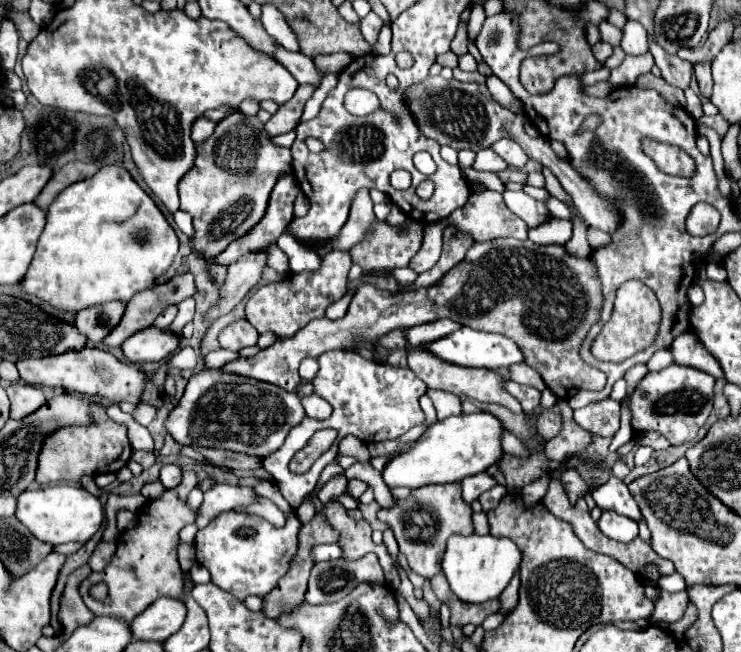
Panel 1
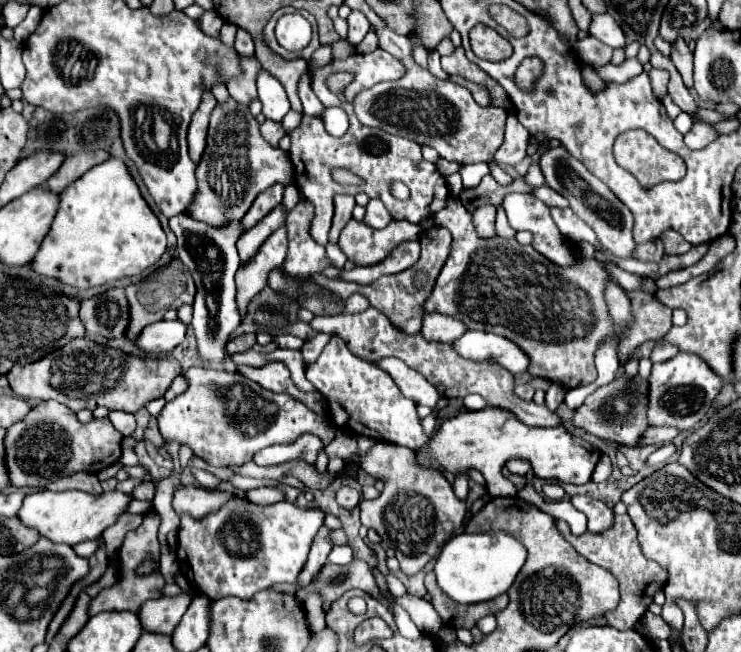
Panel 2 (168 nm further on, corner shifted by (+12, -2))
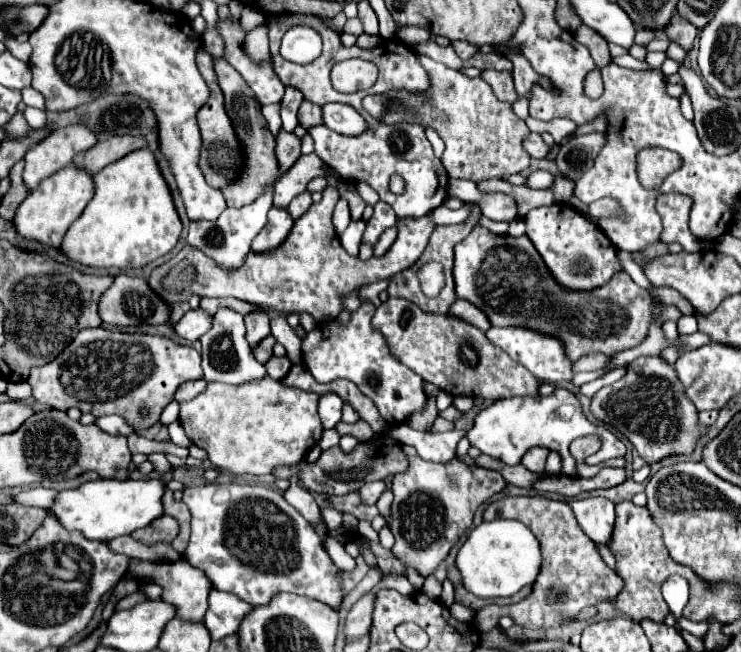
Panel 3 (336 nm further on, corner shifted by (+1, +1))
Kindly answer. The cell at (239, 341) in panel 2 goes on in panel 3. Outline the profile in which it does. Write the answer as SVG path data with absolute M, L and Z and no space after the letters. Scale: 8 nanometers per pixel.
M267 336L263 338L255 348L251 348L253 356L259 360L259 362L267 362L267 358L273 354L273 344L275 344L275 338Z

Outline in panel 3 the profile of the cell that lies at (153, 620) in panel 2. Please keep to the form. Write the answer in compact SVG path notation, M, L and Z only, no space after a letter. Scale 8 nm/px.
M131 558L129 560L128 573L137 579L149 578L155 584L161 584L163 586L161 600L171 604L171 606L175 606L175 616L177 618L187 620L187 622L201 622L203 614L207 610L207 594L211 590L209 578L201 570L191 566L187 560L183 560L183 558L179 558L175 562L165 562L165 564L151 564L149 561Z

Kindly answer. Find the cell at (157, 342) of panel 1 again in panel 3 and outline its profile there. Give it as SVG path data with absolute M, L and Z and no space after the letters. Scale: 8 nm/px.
M201 308L189 310L179 322L173 324L173 328L175 328L179 338L195 342L195 340L199 340L211 328L211 314L207 314Z

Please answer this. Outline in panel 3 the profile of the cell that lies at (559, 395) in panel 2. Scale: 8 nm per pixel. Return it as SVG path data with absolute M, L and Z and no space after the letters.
M557 388L553 394L549 396L541 396L541 398L509 398L509 400L497 400L493 404L489 404L487 408L483 408L473 422L473 428L467 430L465 438L471 442L471 446L479 448L483 454L501 460L505 464L519 464L521 456L533 448L533 446L545 446L549 450L559 452L561 456L561 474L565 476L577 476L577 464L573 460L573 456L569 454L569 444L575 438L581 436L589 436L595 434L601 438L601 448L585 458L587 464L599 464L603 460L609 458L619 458L625 456L625 444L619 442L609 430L605 430L603 426L593 426L581 412L581 404L577 400L577 396L567 390L567 388Z

